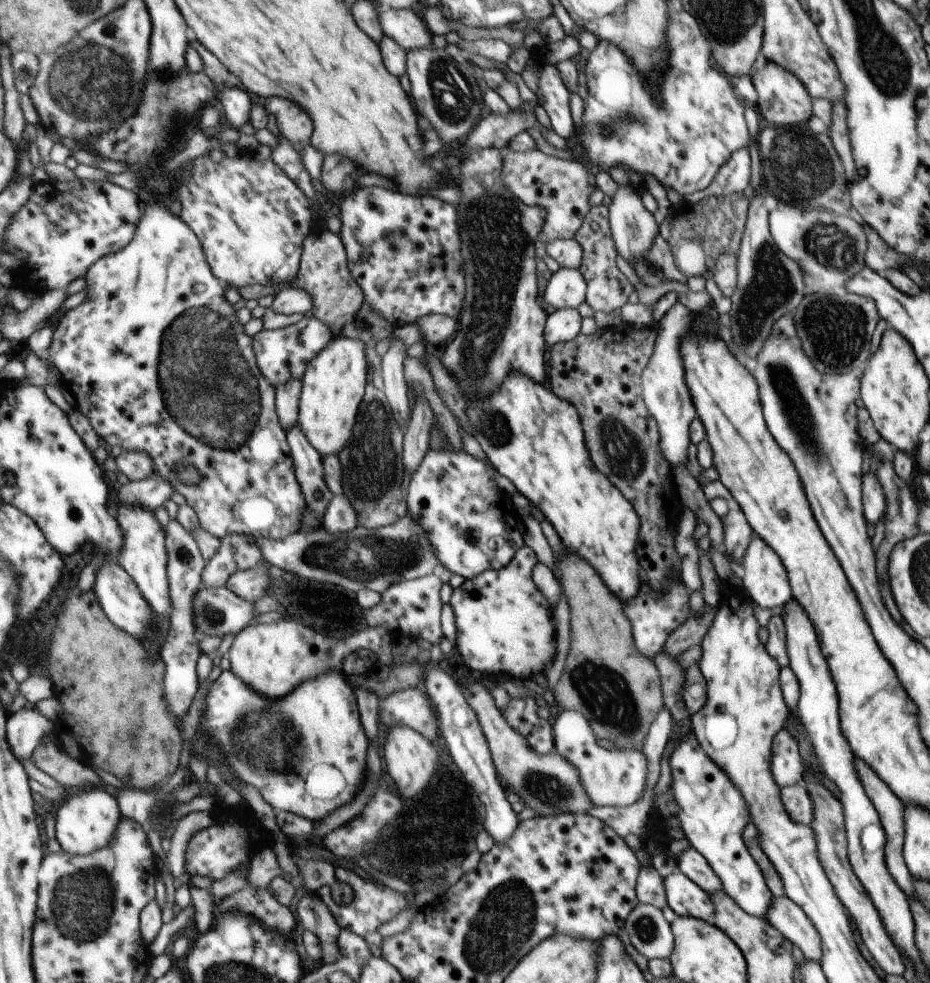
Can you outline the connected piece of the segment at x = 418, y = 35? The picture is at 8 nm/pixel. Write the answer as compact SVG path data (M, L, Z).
M390 9L379 13L378 17L382 34L389 35L406 52L431 48L431 37L434 34L415 9Z

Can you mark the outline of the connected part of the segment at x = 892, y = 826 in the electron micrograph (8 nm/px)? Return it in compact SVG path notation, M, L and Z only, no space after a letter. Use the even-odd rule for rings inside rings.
M855 758L854 762L855 770L859 770L859 782L863 782L863 790L867 790L867 794L871 794L871 802L875 802L875 810L878 811L879 820L882 823L882 829L887 830L887 870L890 872L891 878L894 878L894 881L900 886L900 889L907 894L908 902L910 898L913 897L914 887L913 887L913 876L908 870L905 858L903 858L903 846L905 846L905 804L898 798L892 790L889 790L879 778L877 774L861 760ZM891 866L891 868L889 868Z

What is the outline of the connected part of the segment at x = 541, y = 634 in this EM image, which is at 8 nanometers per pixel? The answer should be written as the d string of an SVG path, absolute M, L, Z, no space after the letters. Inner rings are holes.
M519 549L515 560L503 569L465 578L461 586L452 590L448 603L454 614L455 648L463 664L481 672L487 680L494 674L530 678L533 672L549 666L555 656L551 605L531 578L537 563L533 551Z

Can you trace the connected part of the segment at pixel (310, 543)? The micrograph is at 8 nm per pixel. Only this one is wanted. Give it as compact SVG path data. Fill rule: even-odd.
M408 514L378 529L356 525L349 533L335 535L325 526L319 526L279 540L257 537L252 541L255 539L270 564L295 572L301 578L345 586L353 593L369 589L381 594L395 583L438 571L440 564L426 532Z

